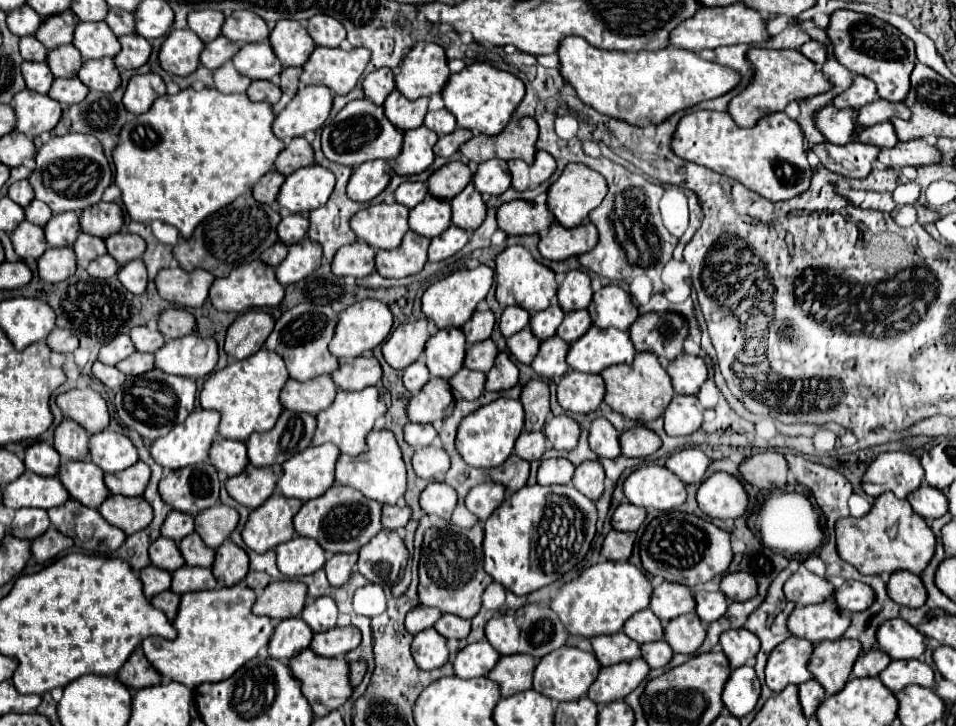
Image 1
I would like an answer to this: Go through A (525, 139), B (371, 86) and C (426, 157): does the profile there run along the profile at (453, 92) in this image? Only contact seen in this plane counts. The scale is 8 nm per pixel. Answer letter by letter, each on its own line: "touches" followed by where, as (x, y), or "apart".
A: touches (492, 135)
B: apart
C: apart

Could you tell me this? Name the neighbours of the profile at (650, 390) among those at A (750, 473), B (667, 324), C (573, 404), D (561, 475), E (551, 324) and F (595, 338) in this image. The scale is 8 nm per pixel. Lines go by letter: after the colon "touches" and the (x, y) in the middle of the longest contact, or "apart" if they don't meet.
A: apart
B: touches (655, 355)
C: touches (604, 386)
D: apart
E: apart
F: touches (620, 363)

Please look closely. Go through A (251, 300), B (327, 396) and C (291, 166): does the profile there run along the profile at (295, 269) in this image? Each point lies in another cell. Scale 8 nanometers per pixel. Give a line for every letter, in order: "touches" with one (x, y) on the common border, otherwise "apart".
A: touches (277, 278)
B: apart
C: apart

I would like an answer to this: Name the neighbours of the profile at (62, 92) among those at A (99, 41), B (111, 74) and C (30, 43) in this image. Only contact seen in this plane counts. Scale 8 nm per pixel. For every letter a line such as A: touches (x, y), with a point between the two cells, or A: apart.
A: apart
B: touches (83, 82)
C: apart

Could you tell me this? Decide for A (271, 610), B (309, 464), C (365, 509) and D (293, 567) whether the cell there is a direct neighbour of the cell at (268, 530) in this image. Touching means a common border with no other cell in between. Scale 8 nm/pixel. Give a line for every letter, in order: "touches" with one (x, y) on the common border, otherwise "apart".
A: apart
B: touches (289, 496)
C: touches (294, 516)
D: touches (285, 542)

